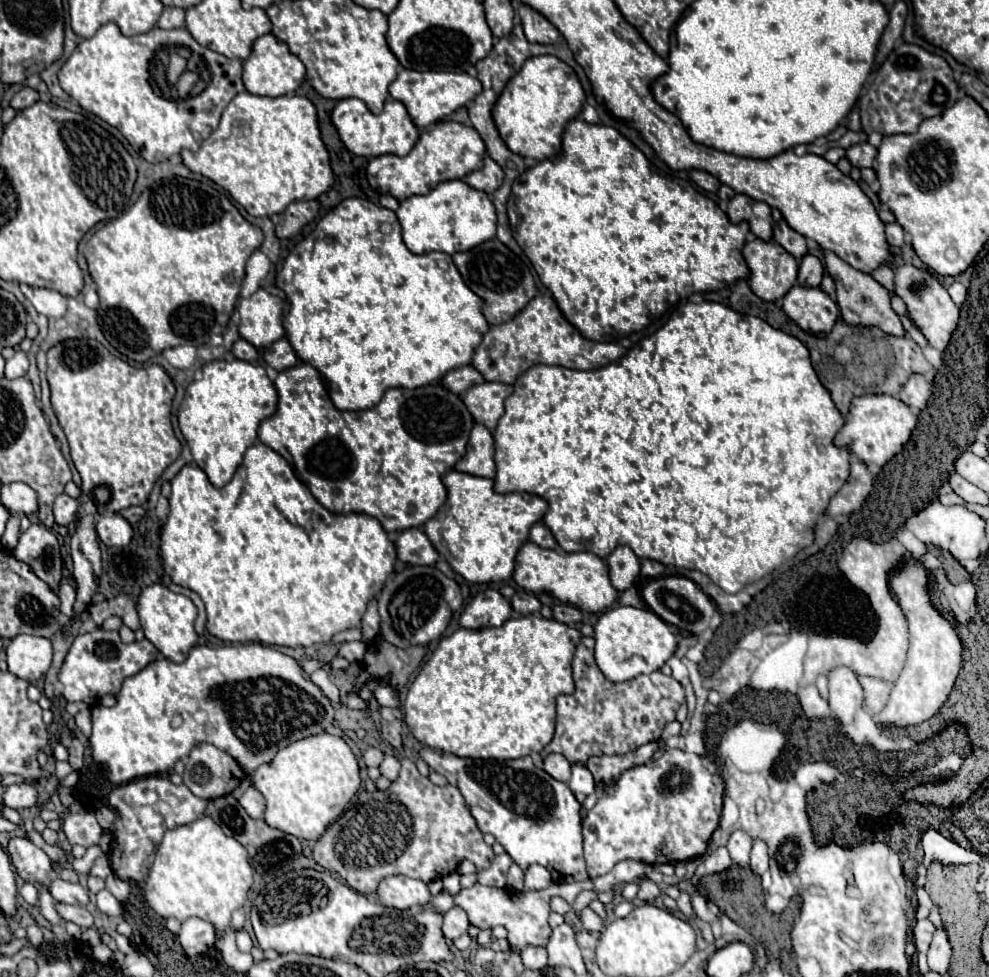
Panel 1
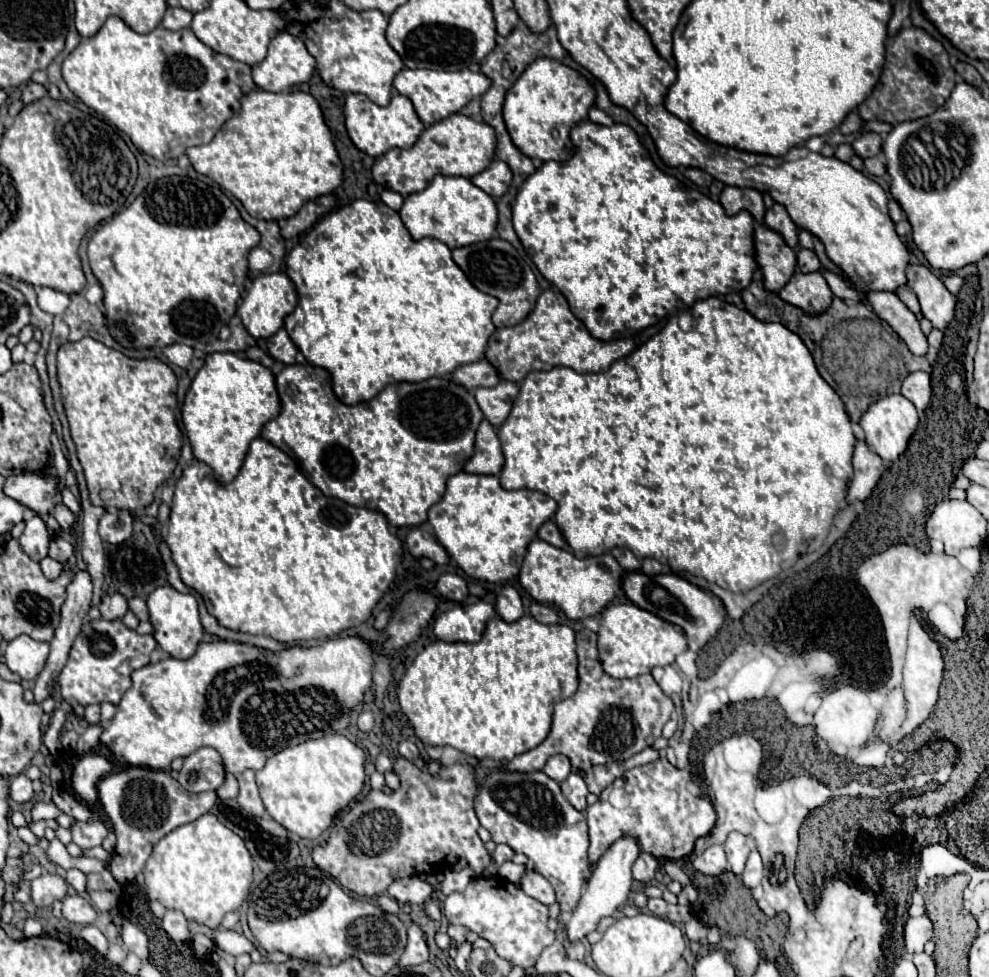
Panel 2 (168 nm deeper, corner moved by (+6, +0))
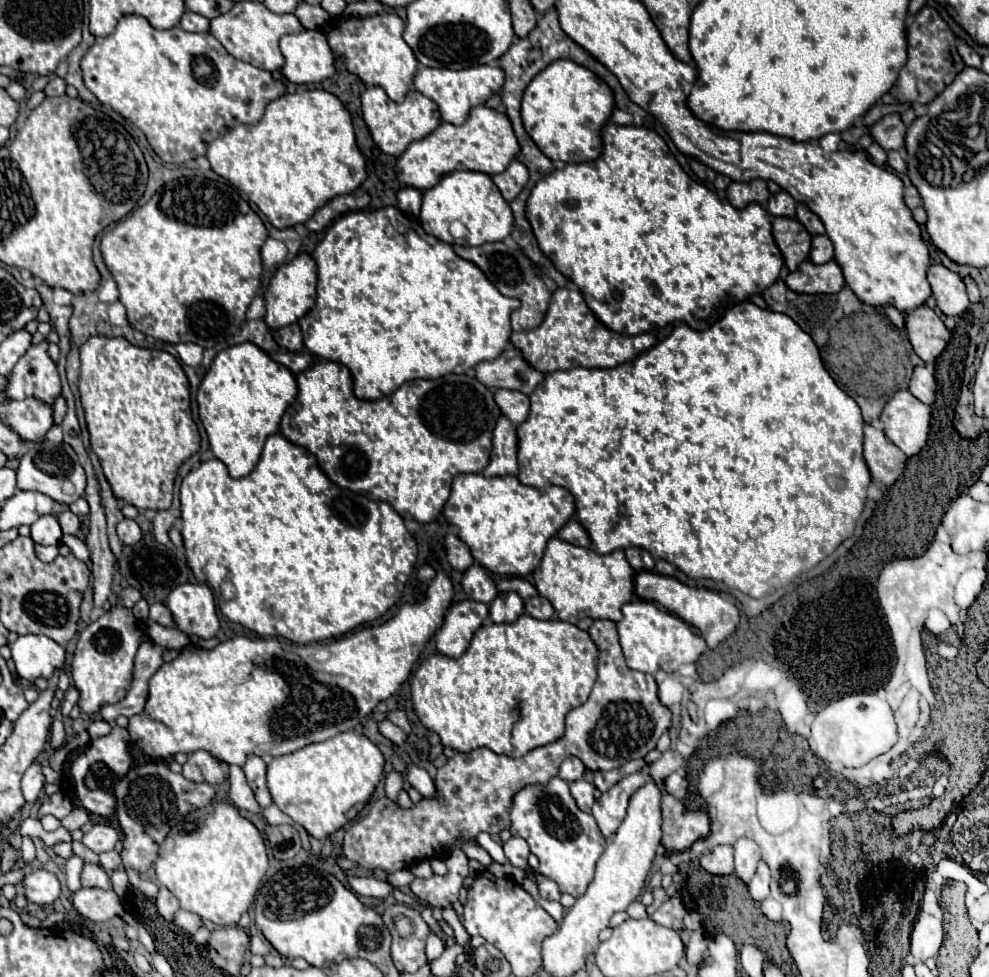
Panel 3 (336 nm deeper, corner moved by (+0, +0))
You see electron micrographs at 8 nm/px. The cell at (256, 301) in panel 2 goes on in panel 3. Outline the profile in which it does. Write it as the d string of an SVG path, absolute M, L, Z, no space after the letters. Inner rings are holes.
M301 252L289 264L279 266L277 274L273 276L273 280L267 288L267 294L265 294L265 300L267 300L265 322L271 328L289 326L289 324L297 322L301 316L305 316L315 306L315 298L317 298L315 288L317 288L317 264L311 254Z

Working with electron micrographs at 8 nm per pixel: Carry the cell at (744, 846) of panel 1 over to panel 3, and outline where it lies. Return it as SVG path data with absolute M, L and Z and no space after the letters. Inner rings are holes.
M741 838L735 842L735 874L745 882L749 884L755 870L757 870L757 864L761 860L761 850L759 846L749 840L749 838Z

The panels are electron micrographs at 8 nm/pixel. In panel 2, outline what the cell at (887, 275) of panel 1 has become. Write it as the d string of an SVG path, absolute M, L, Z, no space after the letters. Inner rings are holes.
M899 286L899 288L895 290L895 294L899 296L899 300L901 300L913 314L919 314L919 304L917 304L917 298L915 298L915 294L913 294L911 290L907 290L905 286Z

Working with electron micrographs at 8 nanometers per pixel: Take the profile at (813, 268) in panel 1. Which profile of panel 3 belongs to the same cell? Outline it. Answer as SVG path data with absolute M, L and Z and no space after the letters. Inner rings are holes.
M813 236L813 250L811 250L811 262L815 264L823 264L833 260L835 250L833 250L833 242L829 240L829 236Z

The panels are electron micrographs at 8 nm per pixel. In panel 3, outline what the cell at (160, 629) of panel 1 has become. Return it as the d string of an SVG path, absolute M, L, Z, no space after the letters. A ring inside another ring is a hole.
M181 584L167 596L175 624L199 638L213 638L219 630L219 616L213 592L207 584Z

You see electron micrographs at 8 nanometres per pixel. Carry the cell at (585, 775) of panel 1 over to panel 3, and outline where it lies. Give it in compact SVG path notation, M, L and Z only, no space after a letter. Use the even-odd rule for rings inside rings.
M575 780L571 782L571 794L583 812L591 812L591 806L595 802L593 784L589 784L587 780Z

